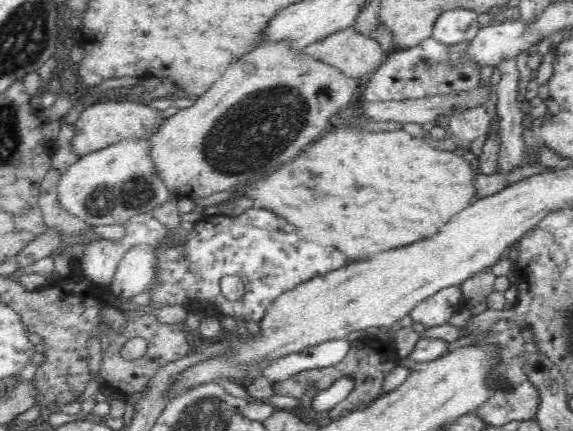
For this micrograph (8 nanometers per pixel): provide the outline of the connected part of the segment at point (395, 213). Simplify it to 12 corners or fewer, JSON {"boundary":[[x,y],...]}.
{"boundary":[[351,123],[240,193],[350,262],[476,200],[462,152]]}

